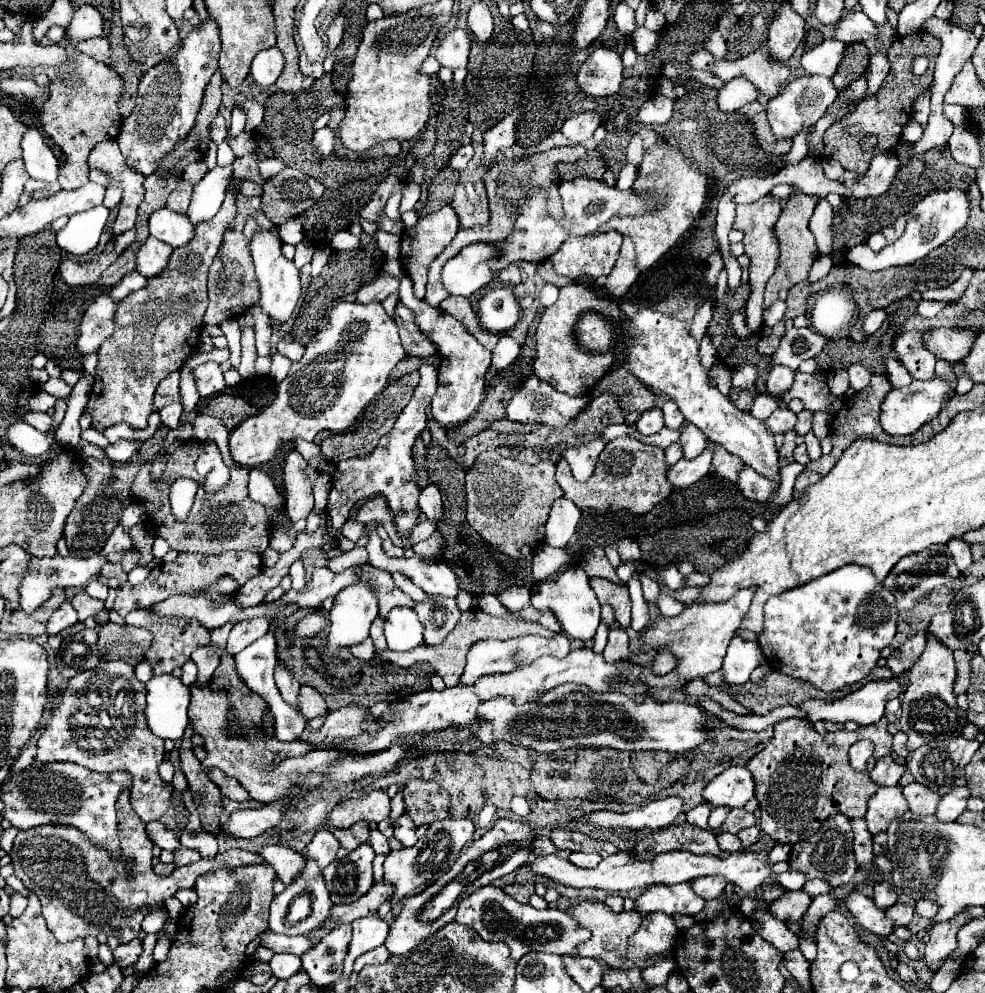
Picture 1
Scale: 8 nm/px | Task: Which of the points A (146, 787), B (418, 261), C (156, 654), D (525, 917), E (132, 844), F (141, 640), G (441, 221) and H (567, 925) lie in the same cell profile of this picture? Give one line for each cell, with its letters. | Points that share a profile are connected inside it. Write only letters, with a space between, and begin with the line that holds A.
A
B G
C
D H
E
F

